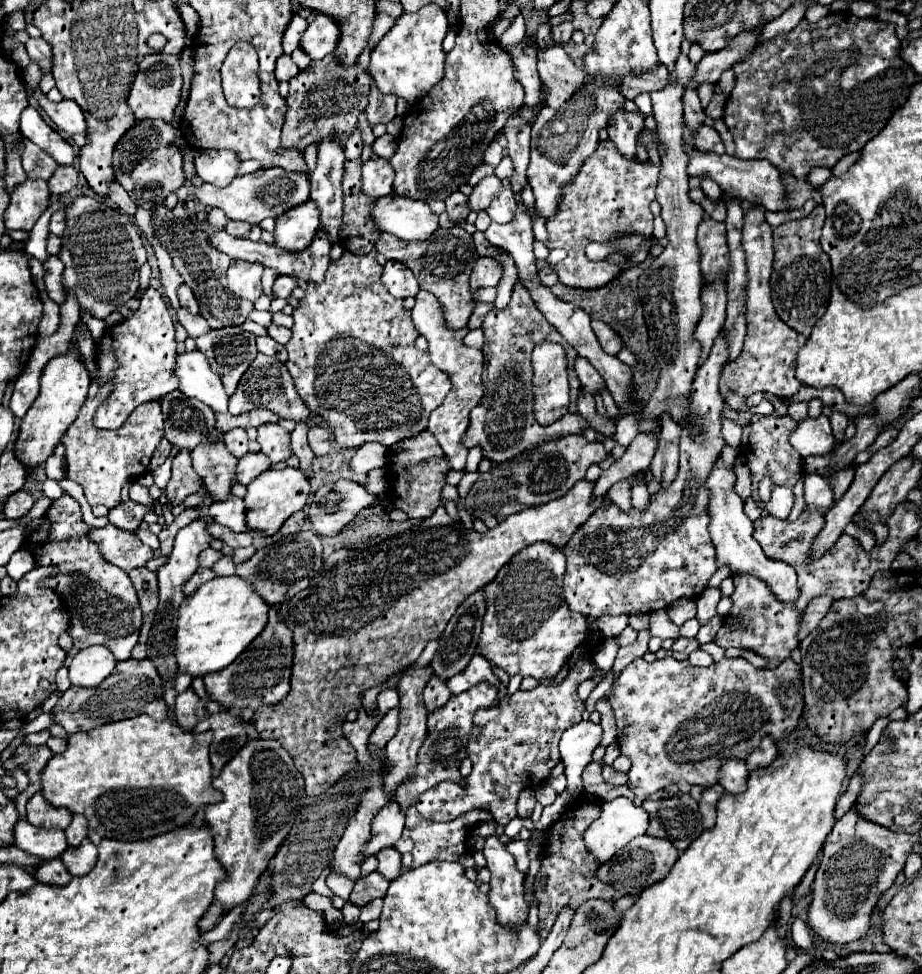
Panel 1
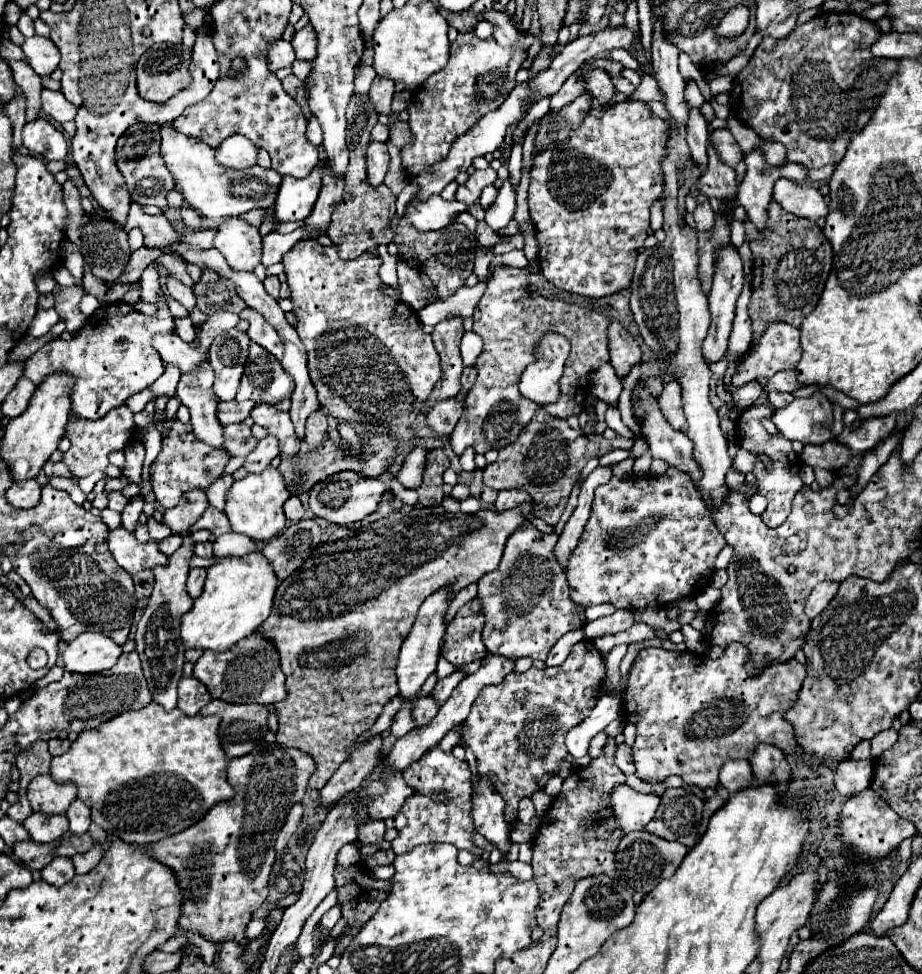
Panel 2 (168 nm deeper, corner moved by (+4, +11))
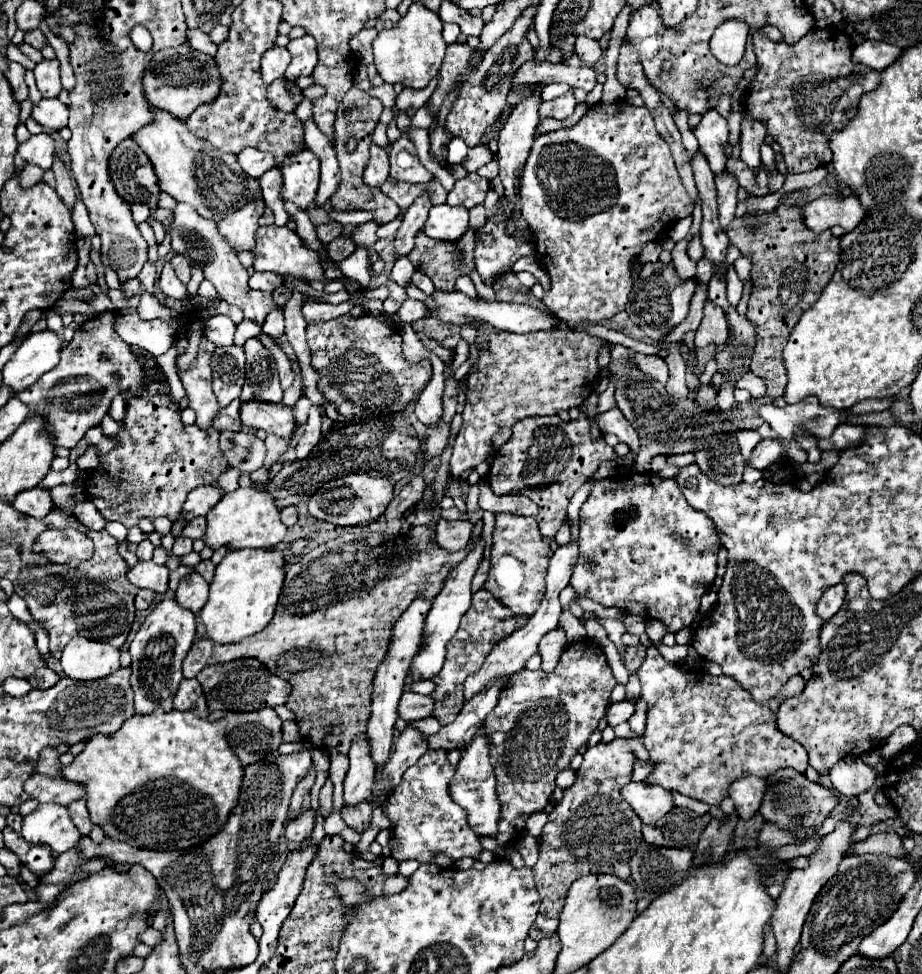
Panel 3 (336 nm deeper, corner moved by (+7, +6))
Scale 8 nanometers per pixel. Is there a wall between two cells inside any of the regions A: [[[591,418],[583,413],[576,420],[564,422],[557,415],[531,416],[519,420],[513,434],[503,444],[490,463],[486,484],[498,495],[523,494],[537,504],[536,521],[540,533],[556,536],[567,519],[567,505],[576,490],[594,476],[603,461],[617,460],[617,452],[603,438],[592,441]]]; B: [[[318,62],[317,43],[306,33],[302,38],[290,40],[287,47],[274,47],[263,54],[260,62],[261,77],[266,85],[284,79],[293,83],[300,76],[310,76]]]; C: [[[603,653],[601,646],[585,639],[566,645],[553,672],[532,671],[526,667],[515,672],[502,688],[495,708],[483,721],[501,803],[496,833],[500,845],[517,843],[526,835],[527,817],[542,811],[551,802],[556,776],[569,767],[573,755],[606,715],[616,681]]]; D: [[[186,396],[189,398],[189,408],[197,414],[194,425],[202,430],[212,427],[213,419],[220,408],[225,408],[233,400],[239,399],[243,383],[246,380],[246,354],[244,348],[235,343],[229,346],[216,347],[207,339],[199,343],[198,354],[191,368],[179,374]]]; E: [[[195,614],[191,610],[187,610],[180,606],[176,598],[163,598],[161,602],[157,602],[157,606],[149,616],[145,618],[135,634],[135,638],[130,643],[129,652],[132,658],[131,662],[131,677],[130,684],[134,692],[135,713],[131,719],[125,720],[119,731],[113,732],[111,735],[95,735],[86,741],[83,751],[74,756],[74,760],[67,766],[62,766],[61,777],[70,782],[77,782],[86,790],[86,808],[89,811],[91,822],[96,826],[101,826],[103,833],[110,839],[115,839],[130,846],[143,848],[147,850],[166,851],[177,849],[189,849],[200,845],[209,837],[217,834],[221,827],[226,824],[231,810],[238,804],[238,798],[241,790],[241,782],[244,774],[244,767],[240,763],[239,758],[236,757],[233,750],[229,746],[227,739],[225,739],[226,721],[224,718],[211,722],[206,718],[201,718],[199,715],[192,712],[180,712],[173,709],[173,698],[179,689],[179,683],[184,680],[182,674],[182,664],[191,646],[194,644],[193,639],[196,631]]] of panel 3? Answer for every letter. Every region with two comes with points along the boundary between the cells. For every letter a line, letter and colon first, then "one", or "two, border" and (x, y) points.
A: one
B: two, border (286, 47), (291, 59), (284, 71), (284, 78)
C: one
D: two, border (215, 346), (210, 361), (211, 388), (220, 407)
E: two, border (172, 709), (165, 711), (161, 707), (157, 707), (147, 714), (136, 714)

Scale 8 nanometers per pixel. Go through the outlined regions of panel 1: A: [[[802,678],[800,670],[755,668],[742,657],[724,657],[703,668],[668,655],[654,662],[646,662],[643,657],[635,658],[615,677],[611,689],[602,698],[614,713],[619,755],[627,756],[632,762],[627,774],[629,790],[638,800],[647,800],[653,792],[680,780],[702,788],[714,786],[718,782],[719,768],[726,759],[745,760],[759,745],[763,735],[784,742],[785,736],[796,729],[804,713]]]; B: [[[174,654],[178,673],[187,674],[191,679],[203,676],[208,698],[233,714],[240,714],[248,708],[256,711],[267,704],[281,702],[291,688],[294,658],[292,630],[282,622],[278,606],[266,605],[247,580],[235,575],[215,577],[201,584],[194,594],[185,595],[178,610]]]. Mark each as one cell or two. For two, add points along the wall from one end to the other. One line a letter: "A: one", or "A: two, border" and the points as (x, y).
A: one
B: two, border (270, 606), (265, 626), (244, 649), (222, 669), (208, 673), (204, 677)

